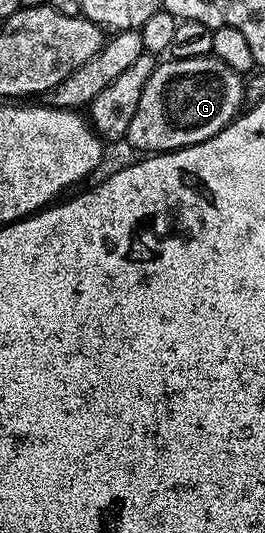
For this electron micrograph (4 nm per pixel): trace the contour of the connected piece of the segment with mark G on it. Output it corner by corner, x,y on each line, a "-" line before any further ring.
212,54
199,58
172,58
158,63
157,69
147,78
147,86
143,86
143,94
139,94
139,106
135,106
135,118
131,118
131,126
127,130
125,140
141,154
160,154
174,152
192,144
203,142
215,134
219,134
242,111
241,99
247,96
247,84
242,73
231,70
227,62
219,62

